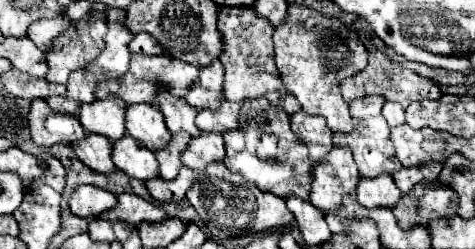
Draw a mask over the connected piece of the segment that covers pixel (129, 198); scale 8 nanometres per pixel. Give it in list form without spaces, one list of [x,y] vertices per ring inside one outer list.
[[[122,193],[118,195],[118,205],[114,209],[110,209],[108,213],[100,215],[102,219],[108,221],[124,221],[130,225],[138,225],[142,221],[162,221],[166,217],[164,209],[160,205],[148,203],[142,197],[130,195],[130,193]]]

